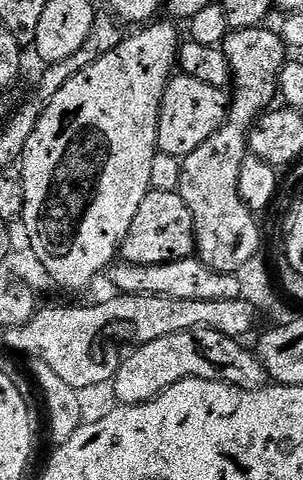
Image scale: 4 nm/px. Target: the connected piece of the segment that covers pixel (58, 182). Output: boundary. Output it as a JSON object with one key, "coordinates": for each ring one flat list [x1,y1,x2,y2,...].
{"coordinates":[[172,21,168,23,149,22,141,26,137,35,130,34,124,37,120,44,110,53,98,58,88,68,82,69,74,77,66,81,66,85,58,90,58,93,44,104,44,111,40,115,40,124,30,135,29,143,25,147,22,156,22,174,25,185,25,207,22,216,24,231,28,234,28,243,36,254,36,259,48,270,48,275,60,287,69,287,72,291,80,291,88,287,100,274,107,272,113,266,114,260,121,254,124,246,126,233,130,233,130,221,134,221,134,213,138,213,138,205,153,190,151,185,151,165,158,152,158,121,160,120,160,106,164,90,168,88,168,81,174,74,174,68,178,63,178,52,182,42,182,36,176,32,177,24]]}

